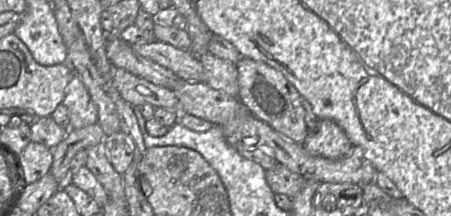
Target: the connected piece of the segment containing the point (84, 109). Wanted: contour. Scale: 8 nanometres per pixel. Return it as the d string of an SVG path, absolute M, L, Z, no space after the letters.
M73 74L62 101L70 114L70 127L81 129L98 123L98 110L90 94L77 74Z

